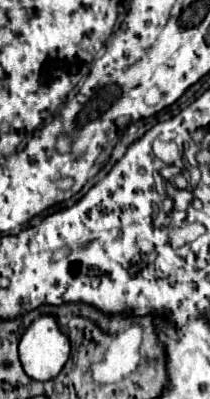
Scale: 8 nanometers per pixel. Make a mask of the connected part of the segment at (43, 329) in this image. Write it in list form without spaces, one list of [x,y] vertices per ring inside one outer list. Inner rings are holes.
[[[55,315],[37,317],[21,337],[19,357],[25,373],[35,381],[55,379],[69,359],[71,343]]]

